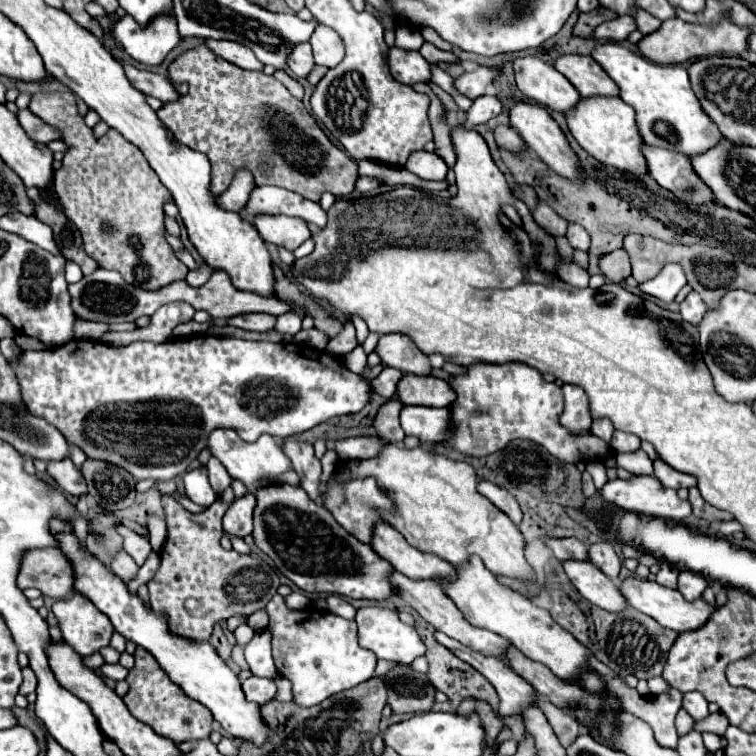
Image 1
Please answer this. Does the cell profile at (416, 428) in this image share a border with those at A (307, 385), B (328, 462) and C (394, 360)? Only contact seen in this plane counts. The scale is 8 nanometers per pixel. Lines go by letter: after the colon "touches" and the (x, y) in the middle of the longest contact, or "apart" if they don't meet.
A: apart
B: apart
C: apart

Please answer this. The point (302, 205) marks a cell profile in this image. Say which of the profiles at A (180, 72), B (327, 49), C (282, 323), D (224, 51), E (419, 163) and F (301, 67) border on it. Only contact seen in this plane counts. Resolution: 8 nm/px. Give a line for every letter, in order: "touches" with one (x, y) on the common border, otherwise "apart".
A: touches (289, 190)
B: apart
C: apart
D: apart
E: apart
F: apart

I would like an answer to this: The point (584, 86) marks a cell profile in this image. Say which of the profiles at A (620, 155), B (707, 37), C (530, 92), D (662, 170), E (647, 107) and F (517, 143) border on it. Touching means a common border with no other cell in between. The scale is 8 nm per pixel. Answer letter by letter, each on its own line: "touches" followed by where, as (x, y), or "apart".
A: touches (601, 96)
B: apart
C: touches (567, 81)
D: apart
E: touches (607, 74)
F: apart

